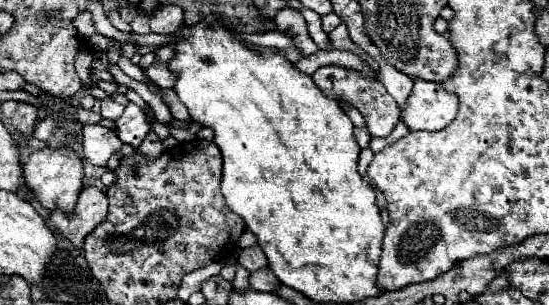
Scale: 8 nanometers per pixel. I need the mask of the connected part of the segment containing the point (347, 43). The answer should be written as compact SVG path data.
M343 22L329 33L329 37L331 37L335 49L343 49L343 51L359 51L359 53L361 53L361 49L351 41L347 27Z

